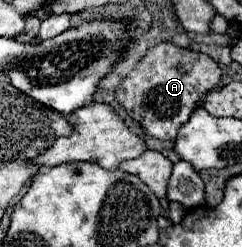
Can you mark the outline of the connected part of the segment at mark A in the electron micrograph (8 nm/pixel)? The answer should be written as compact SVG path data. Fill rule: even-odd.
M158 43L150 47L138 65L124 77L116 89L116 99L150 137L174 141L180 125L190 119L198 101L220 83L220 75L218 63L208 55L172 43Z

